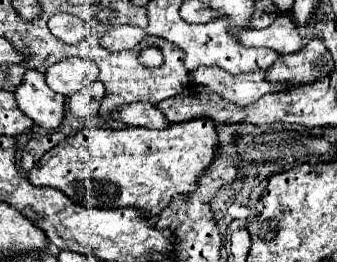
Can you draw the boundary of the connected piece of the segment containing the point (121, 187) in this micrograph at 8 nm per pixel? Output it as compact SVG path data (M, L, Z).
M205 117L169 125L161 131L143 127L85 127L47 151L29 171L29 181L33 185L55 187L79 205L99 209L139 207L147 215L155 217L175 195L197 189L197 181L213 163L215 153L217 129L215 123Z

